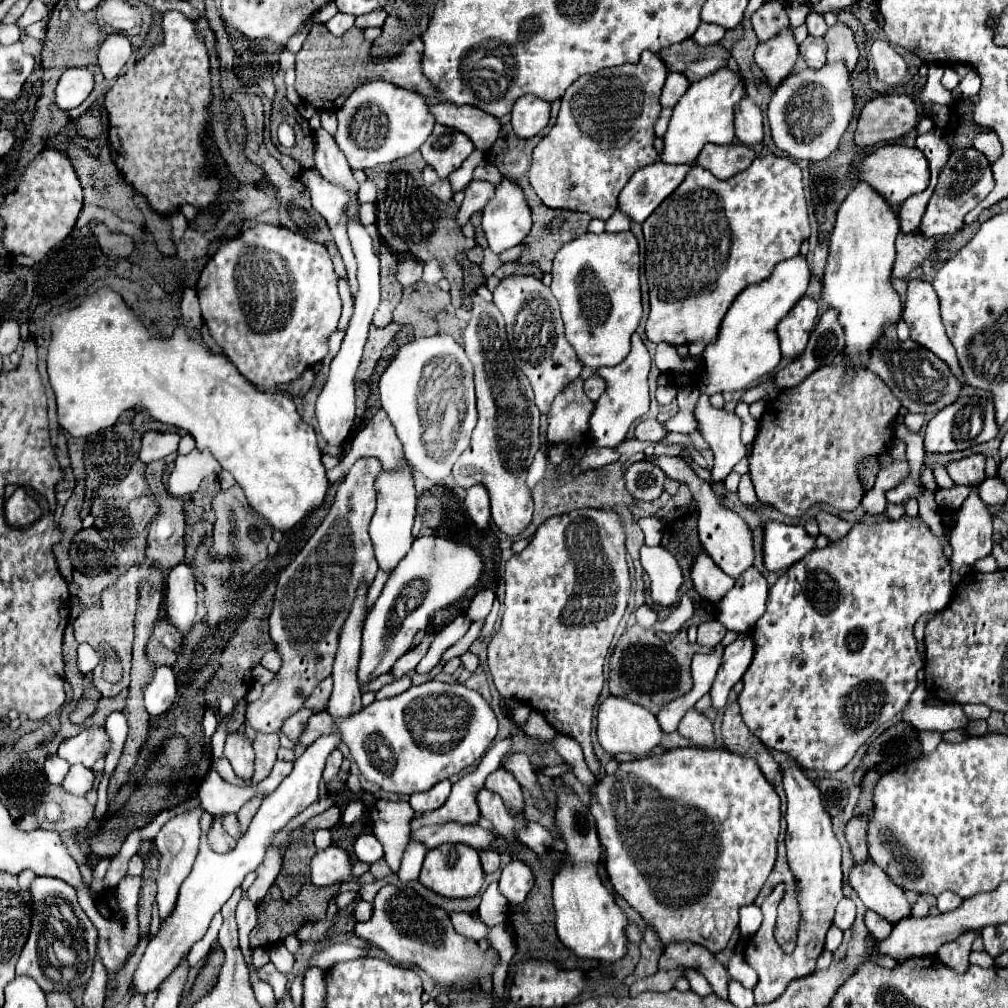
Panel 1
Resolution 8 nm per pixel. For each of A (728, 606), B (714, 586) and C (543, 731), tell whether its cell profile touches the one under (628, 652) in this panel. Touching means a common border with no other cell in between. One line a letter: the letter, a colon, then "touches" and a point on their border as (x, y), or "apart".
A: apart
B: apart
C: apart

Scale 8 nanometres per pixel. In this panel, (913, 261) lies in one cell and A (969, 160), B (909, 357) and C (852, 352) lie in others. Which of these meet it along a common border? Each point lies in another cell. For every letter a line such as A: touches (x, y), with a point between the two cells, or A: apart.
A: touches (928, 236)
B: apart
C: touches (894, 253)

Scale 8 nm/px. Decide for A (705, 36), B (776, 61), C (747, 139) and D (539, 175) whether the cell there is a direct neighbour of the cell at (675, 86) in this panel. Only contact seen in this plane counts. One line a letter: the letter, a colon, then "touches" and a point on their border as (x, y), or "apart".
A: apart
B: apart
C: apart
D: touches (662, 89)

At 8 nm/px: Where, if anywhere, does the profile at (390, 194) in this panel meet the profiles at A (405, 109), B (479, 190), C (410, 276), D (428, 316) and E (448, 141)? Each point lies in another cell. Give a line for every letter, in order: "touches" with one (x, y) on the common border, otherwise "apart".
A: touches (391, 161)
B: touches (456, 218)
C: touches (414, 258)
D: touches (450, 299)
E: touches (422, 157)

